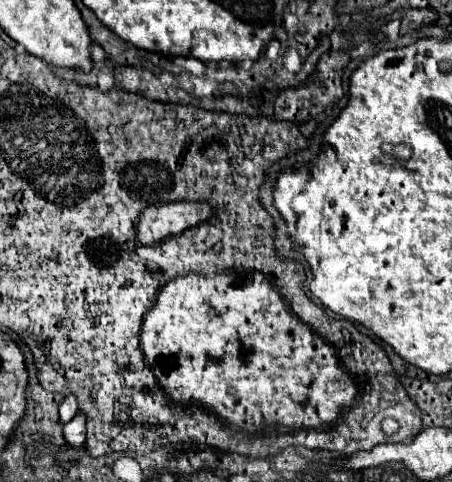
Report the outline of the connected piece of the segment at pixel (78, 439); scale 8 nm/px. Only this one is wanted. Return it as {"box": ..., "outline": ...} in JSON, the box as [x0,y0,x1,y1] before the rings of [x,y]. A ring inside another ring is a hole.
{"box":[63,413,85,449],"outline":[[[77,413],[67,425],[63,425],[63,435],[73,449],[83,449],[85,447],[85,417]]]}

